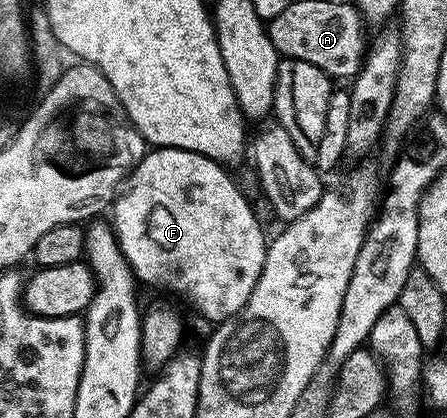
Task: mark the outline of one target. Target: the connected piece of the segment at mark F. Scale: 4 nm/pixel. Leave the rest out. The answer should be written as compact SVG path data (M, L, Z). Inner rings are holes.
M167 146L154 148L145 154L138 167L130 173L130 177L119 189L112 203L114 235L120 244L120 252L126 257L130 267L134 269L135 279L139 283L147 282L148 285L155 286L158 290L167 290L170 294L178 293L180 297L187 298L211 324L225 322L227 318L233 318L234 315L241 312L244 304L248 304L248 300L252 296L252 288L257 284L260 272L264 268L268 245L267 235L262 235L262 226L258 223L258 218L254 215L249 200L242 196L241 188L230 179L230 174L226 170L229 169L223 163L213 162L208 156L197 154L191 150L168 148Z

